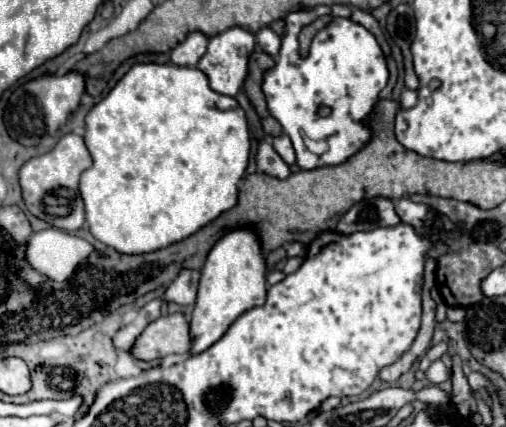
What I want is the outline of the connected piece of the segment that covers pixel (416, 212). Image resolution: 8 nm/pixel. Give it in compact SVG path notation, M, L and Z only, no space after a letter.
M399 198L397 204L395 204L395 210L401 216L401 222L415 226L419 232L425 232L425 230L421 230L423 228L423 218L429 214L429 208L425 204L417 204L409 198Z

